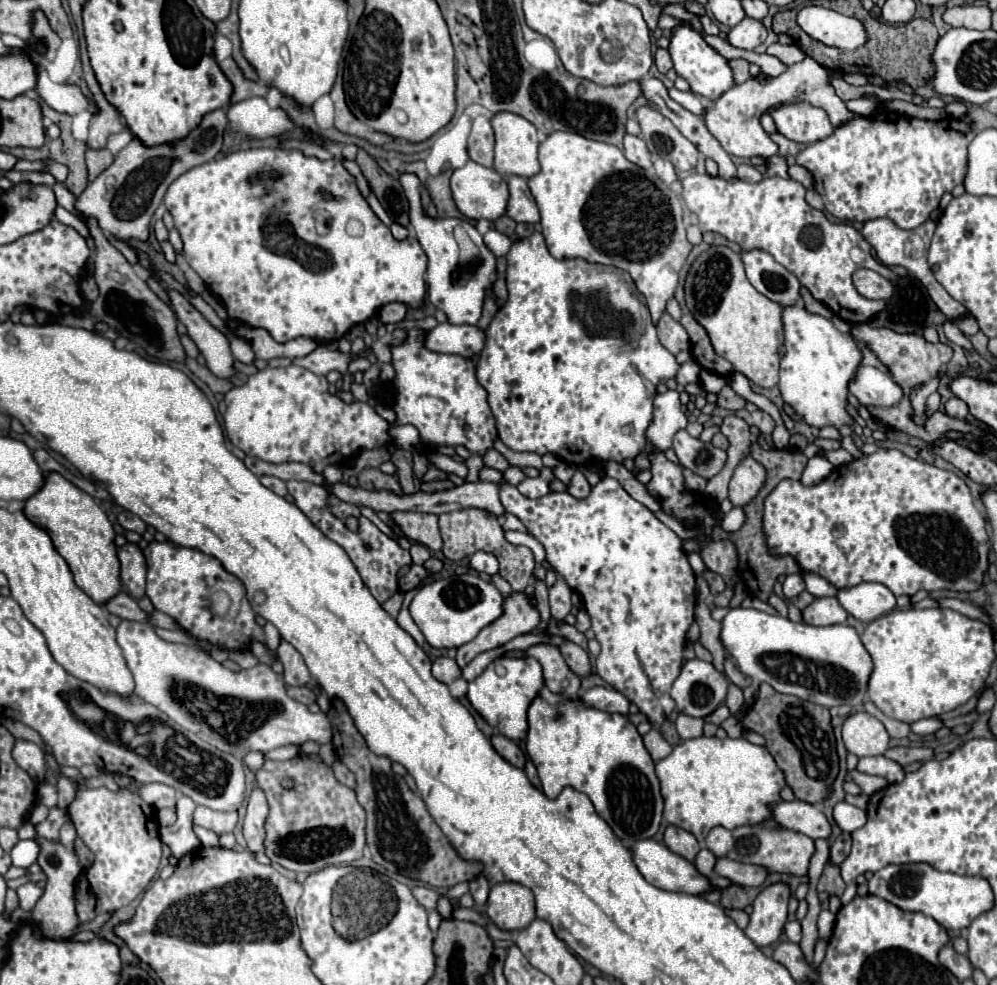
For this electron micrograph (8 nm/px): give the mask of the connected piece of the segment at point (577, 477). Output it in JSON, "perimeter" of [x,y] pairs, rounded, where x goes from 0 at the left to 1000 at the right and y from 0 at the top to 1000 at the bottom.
{"perimeter":[[[579,476],[577,478],[577,482],[575,482],[575,486],[573,486],[573,492],[569,494],[571,496],[571,501],[577,505],[577,507],[587,507],[591,501],[593,501],[593,492],[591,492],[591,488],[587,486],[587,482]]]}

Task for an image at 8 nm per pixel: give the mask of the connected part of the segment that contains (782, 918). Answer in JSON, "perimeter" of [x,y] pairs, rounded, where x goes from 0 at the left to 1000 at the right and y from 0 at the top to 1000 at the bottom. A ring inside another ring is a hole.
{"perimeter":[[[789,896],[769,898],[755,915],[755,927],[747,949],[761,961],[773,959],[781,953],[789,935],[789,919],[793,913],[793,901]]]}

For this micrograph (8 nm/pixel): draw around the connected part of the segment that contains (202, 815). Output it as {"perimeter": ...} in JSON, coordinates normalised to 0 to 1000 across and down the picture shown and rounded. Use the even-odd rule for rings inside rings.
{"perimeter":[[[200,817],[196,821],[194,829],[196,829],[198,838],[212,842],[216,846],[230,846],[230,844],[234,844],[234,840],[238,836],[238,827],[228,827],[224,823],[216,823],[216,821],[210,821],[204,817]]]}

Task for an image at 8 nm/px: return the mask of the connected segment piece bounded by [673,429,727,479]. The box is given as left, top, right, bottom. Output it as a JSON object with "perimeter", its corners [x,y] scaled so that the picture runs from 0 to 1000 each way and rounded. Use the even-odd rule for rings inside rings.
{"perimeter":[[[685,436],[675,444],[675,456],[681,464],[681,470],[705,486],[713,486],[727,474],[729,468],[729,458],[719,456],[713,450],[705,450],[703,446],[689,442]]]}

